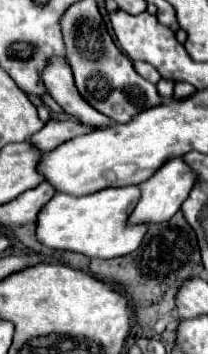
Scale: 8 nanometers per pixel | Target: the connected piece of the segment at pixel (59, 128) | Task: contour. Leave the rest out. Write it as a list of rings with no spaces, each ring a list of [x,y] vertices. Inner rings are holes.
[[[48,120],[46,126],[40,132],[36,132],[30,140],[38,150],[50,152],[56,146],[72,140],[74,136],[82,136],[90,130],[94,130],[94,128],[86,126],[86,124],[80,124],[76,120]]]

